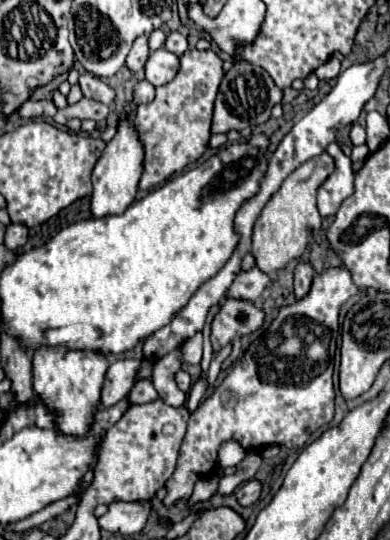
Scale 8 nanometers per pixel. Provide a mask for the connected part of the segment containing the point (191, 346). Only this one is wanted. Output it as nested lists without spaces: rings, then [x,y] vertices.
[[[196,332],[182,348],[184,360],[202,360],[202,332]]]

